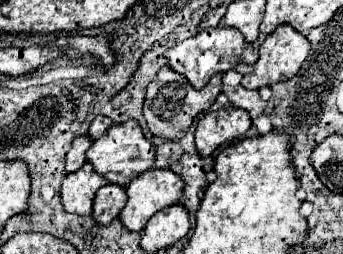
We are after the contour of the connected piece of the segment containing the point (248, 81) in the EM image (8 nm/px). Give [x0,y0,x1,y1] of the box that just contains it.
[235,26,309,90]

